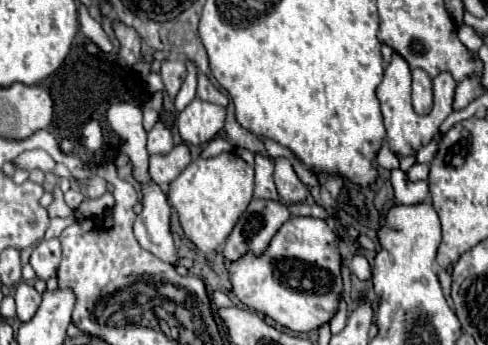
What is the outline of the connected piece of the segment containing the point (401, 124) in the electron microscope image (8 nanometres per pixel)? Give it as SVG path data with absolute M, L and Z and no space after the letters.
M393 52L391 62L385 68L383 82L377 88L377 98L381 104L385 128L387 128L387 142L391 150L399 156L409 156L417 152L421 146L425 146L437 132L441 122L453 112L453 96L455 96L457 82L449 72L441 72L437 78L433 78L433 90L435 90L435 106L427 116L419 116L411 106L411 68L403 60L403 56Z

